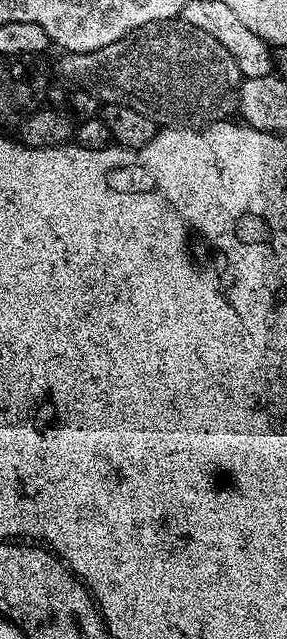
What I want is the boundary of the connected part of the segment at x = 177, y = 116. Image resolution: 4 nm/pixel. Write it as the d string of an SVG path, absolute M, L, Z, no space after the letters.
M183 18L155 20L152 24L147 24L138 30L134 30L131 36L123 36L118 42L110 42L110 46L102 46L102 50L94 50L93 52L64 52L61 57L61 60L56 64L56 68L64 75L61 77L67 83L87 88L89 92L93 92L104 104L131 104L134 110L138 110L138 114L146 114L146 118L153 120L161 129L207 128L210 124L227 121L231 117L228 115L231 112L233 115L238 108L240 86L242 83L242 77L238 70L238 62L234 62L230 50L226 50L226 46L222 46L222 42L210 38L210 34L206 34L206 30L198 30L198 26L190 26Z

